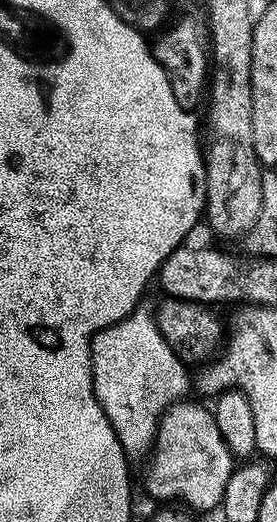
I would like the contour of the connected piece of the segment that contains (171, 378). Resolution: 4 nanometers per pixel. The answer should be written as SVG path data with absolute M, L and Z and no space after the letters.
M136 307L121 321L91 336L93 393L131 461L150 455L163 411L188 394L188 368L166 344L154 314L145 307Z

